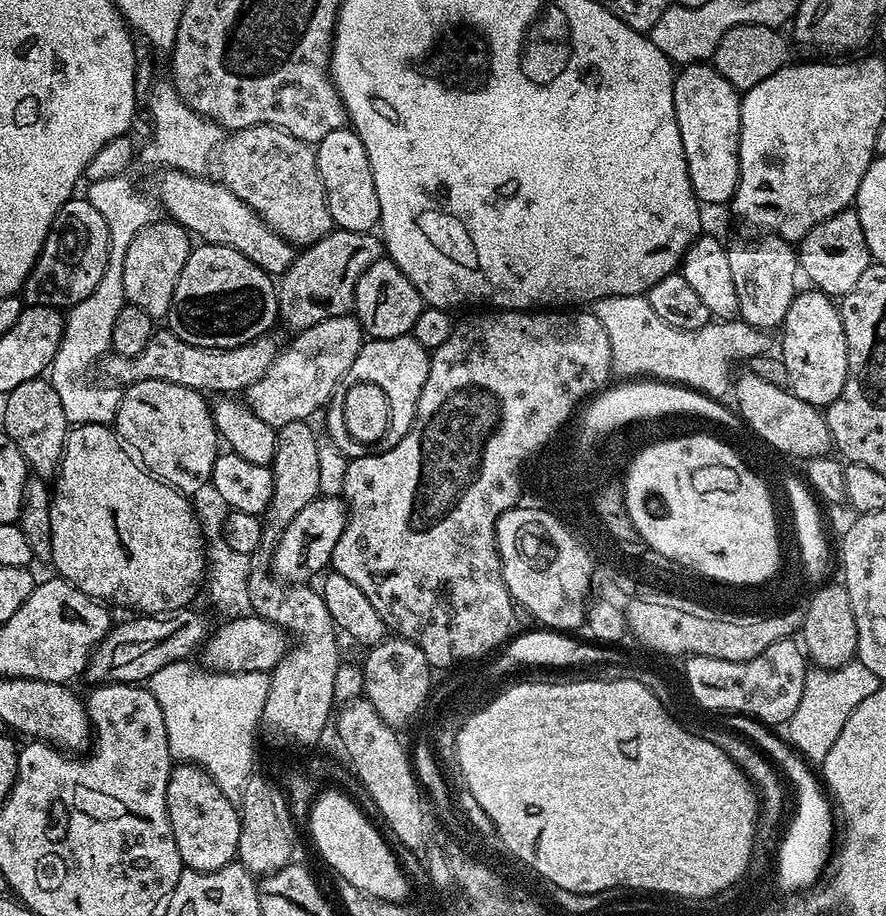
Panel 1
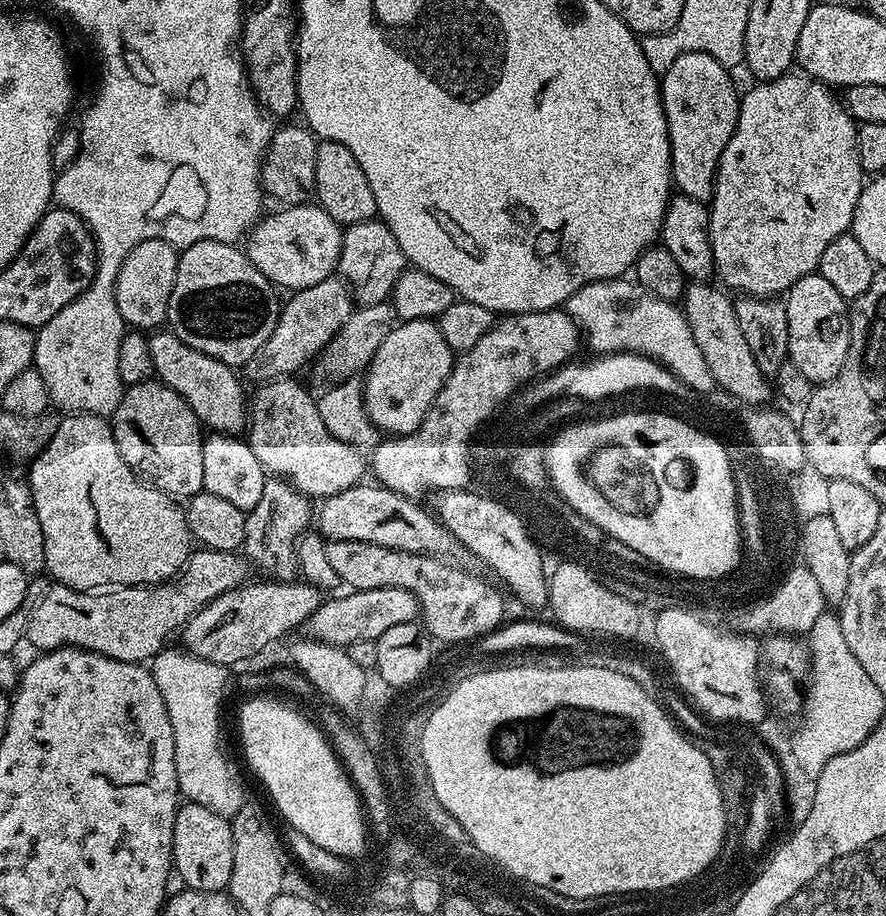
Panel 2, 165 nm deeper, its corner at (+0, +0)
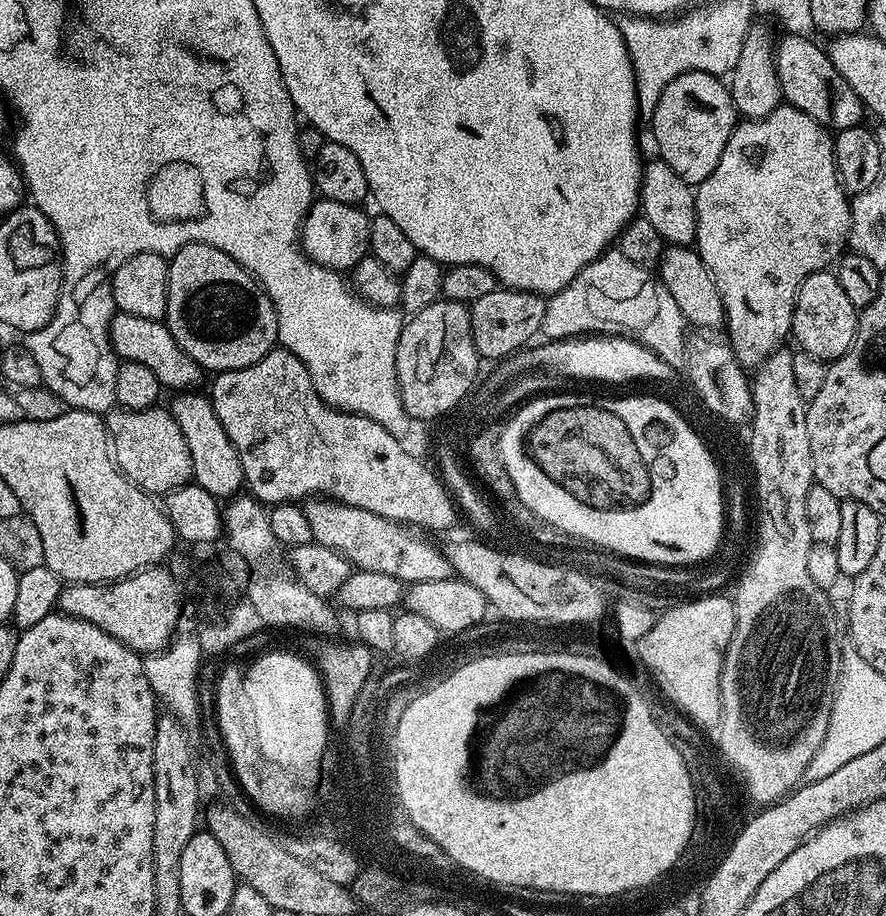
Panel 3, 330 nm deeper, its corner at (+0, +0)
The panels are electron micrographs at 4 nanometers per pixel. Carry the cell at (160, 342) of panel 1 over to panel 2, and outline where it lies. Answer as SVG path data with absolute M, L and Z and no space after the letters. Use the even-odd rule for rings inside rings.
M336 274L327 276L322 282L318 282L318 286L297 288L289 296L292 297L281 307L274 334L266 338L266 342L260 347L258 354L254 354L254 358L242 365L245 381L267 382L295 377L296 371L303 364L311 365L319 357L354 311L352 289Z

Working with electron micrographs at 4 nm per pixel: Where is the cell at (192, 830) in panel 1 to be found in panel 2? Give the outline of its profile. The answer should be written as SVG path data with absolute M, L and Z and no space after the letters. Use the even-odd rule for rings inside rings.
M181 803L174 818L172 862L175 875L185 889L194 892L224 892L230 882L230 870L234 870L234 838L229 817L214 814L206 806Z

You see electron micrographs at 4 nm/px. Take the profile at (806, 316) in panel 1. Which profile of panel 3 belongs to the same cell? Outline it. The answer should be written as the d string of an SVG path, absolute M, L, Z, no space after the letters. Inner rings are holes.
M831 271L815 272L802 282L796 295L794 318L792 319L791 339L797 340L799 351L814 354L814 358L831 362L845 356L854 342L858 310L846 298L838 278Z

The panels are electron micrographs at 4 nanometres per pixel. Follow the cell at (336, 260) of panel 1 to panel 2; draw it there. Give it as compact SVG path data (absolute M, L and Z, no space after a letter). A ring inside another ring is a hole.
M373 218L344 228L338 272L352 289L352 298L357 305L385 303L391 297L392 288L405 267L402 246L398 246L398 238L394 238L383 220Z

